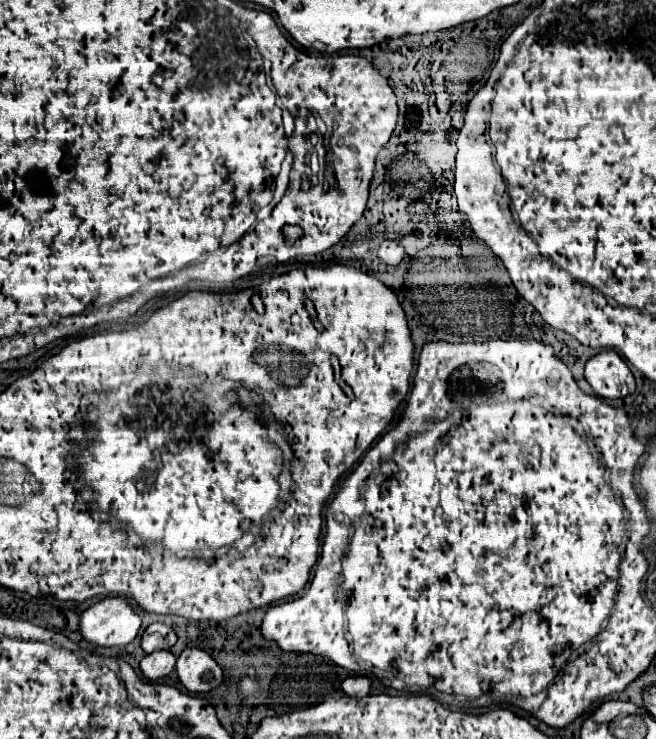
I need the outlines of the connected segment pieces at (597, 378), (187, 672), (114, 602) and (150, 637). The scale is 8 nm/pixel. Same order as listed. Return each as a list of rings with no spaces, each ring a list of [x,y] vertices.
[[[612,349],[588,359],[584,377],[602,399],[622,399],[636,391],[636,381],[630,367]]]
[[[184,649],[176,661],[176,673],[190,693],[206,693],[222,683],[220,665],[202,649]]]
[[[104,597],[80,615],[80,633],[100,647],[124,647],[140,631],[140,617],[122,597]]]
[[[152,623],[150,627],[144,629],[140,647],[144,649],[144,653],[152,653],[158,649],[170,649],[174,643],[176,643],[176,633],[172,627],[164,623]]]

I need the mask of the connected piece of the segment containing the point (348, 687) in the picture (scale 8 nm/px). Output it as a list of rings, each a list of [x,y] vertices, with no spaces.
[[[354,675],[342,681],[342,689],[346,695],[352,697],[366,697],[370,693],[370,679],[366,675]]]

